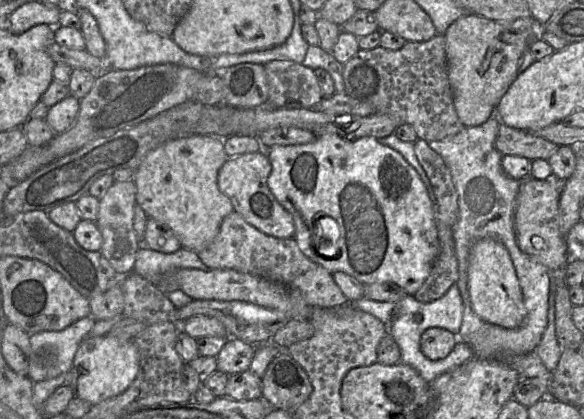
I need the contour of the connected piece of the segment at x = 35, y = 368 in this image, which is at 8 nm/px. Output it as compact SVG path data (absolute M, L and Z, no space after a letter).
M89 315L62 330L30 334L28 377L36 383L69 373L80 343L96 321Z

